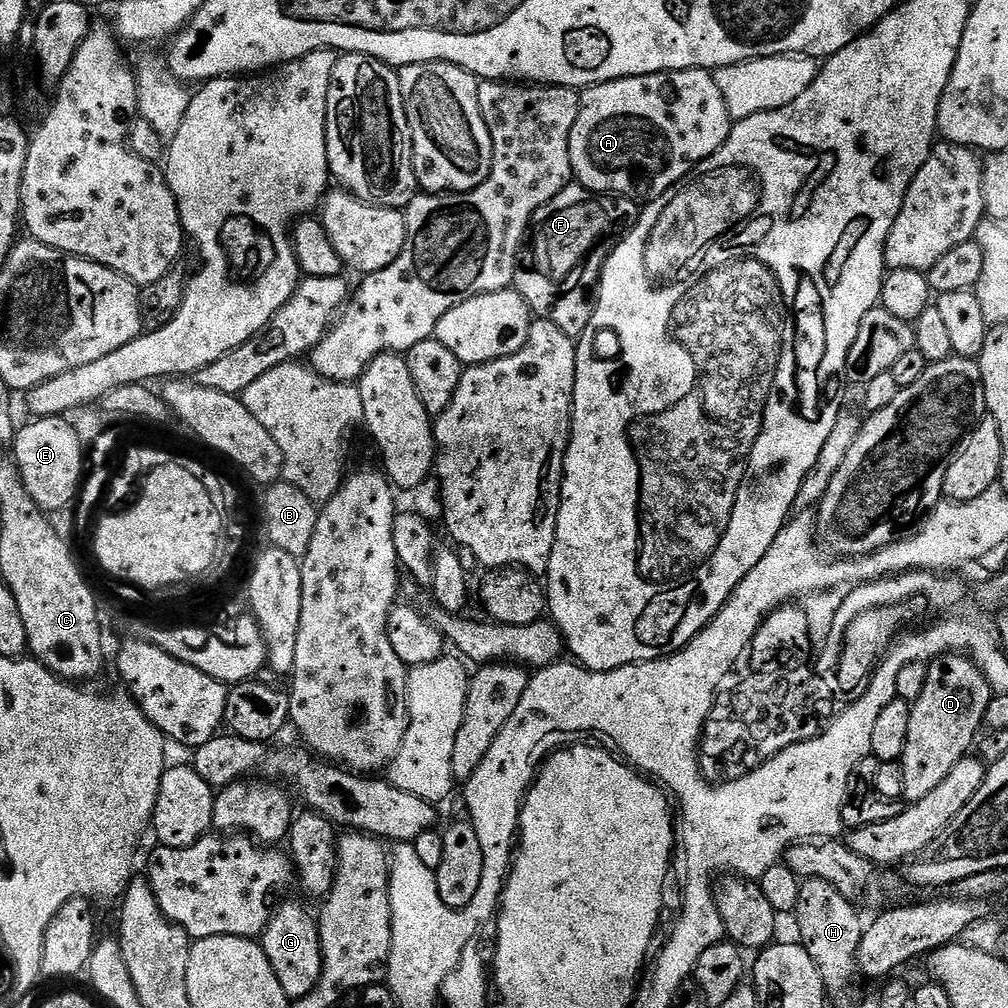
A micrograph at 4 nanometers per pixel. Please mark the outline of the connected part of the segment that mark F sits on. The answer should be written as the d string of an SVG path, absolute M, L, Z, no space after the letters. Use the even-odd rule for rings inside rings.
M579 182L569 184L532 215L534 227L526 244L526 255L516 265L515 291L520 293L539 319L554 322L554 326L567 336L579 338L586 326L590 326L590 318L594 318L600 275L604 272L608 255L616 249L617 241L611 236L612 224L631 226L640 217L641 211L641 205L627 196L592 192Z

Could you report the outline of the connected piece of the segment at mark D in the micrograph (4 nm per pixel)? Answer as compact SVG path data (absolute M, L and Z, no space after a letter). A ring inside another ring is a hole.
M960 655L935 657L928 664L928 677L926 686L922 686L922 694L917 700L911 701L906 750L898 761L902 770L905 801L915 802L931 794L944 781L946 774L958 766L960 759L973 751L978 733L985 727L984 715L994 693L982 669L967 655Z

